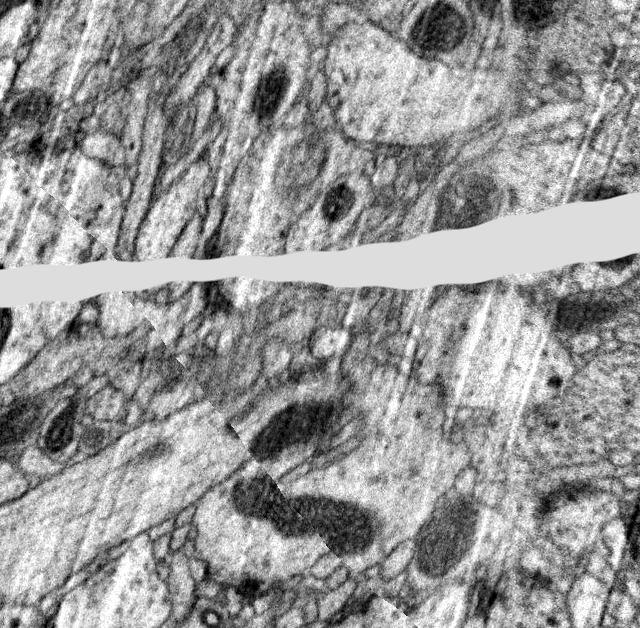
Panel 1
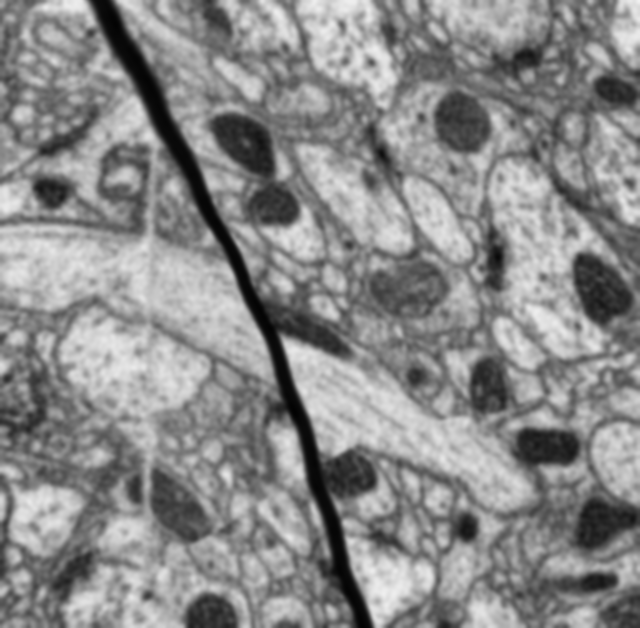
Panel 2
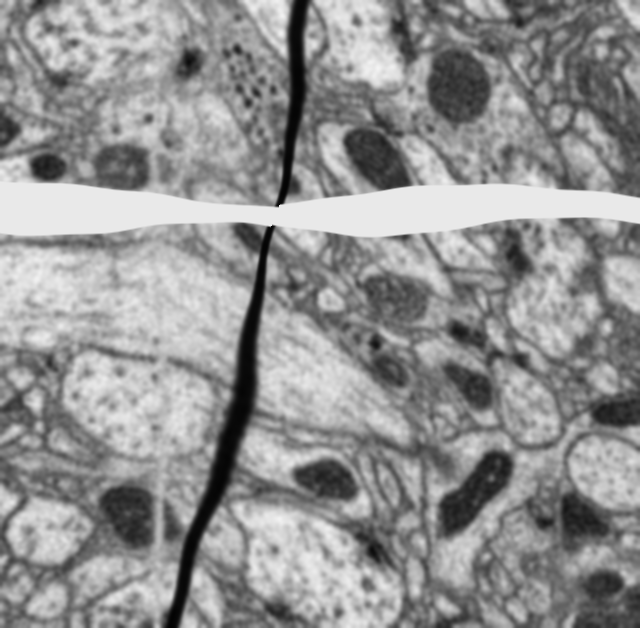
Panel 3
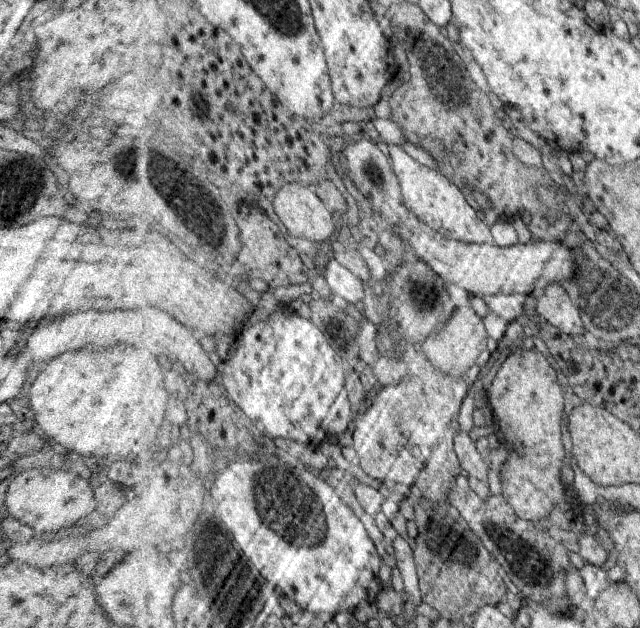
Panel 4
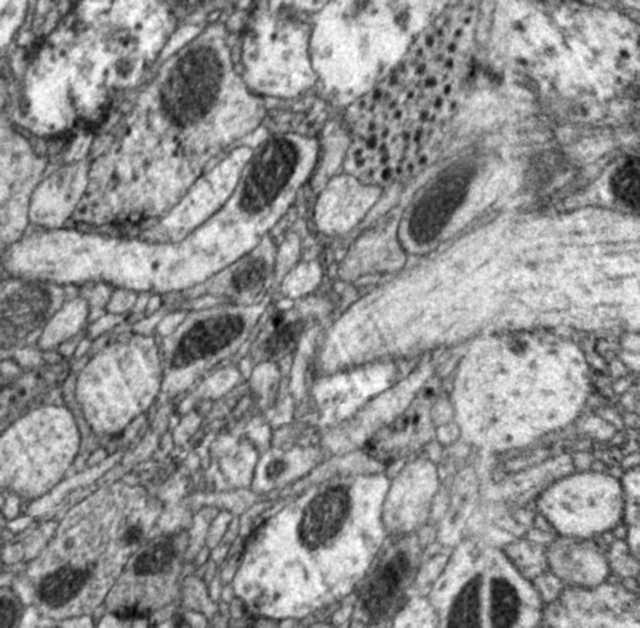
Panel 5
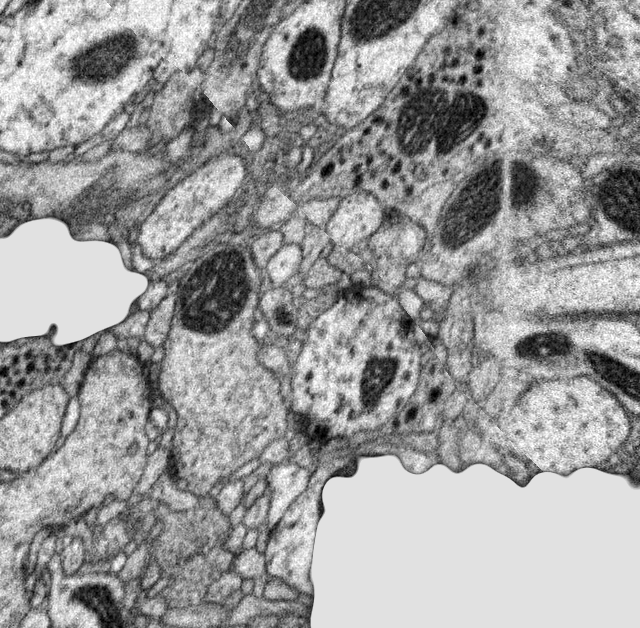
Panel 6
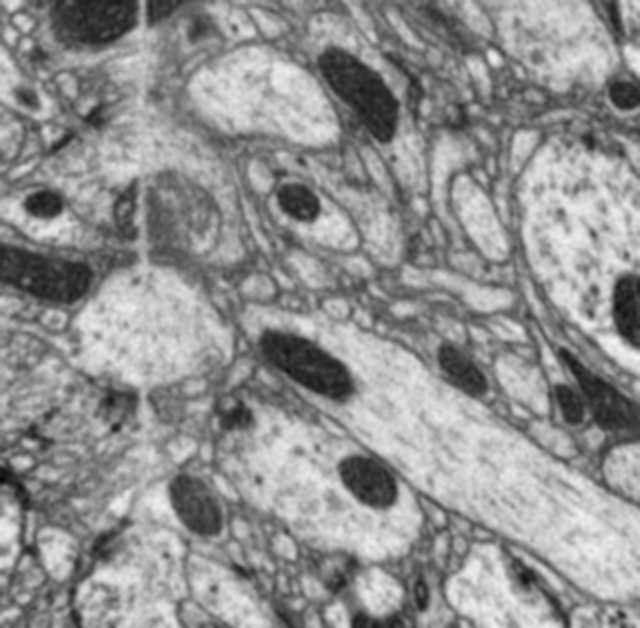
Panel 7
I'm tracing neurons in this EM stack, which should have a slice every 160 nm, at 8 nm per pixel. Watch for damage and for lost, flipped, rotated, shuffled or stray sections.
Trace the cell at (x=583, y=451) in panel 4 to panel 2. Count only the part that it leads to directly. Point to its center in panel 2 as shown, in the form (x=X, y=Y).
(x=637, y=466)

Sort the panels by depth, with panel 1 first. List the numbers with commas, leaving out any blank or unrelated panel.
1, 7, 2, 3, 5, 4, 6

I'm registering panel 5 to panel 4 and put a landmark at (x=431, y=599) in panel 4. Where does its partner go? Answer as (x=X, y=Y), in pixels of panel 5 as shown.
(x=197, y=604)

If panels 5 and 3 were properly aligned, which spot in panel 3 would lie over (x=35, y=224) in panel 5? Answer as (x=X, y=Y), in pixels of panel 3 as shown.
(x=605, y=238)

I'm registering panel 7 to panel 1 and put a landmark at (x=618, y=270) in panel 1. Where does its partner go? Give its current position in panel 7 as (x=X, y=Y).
(x=37, y=228)

